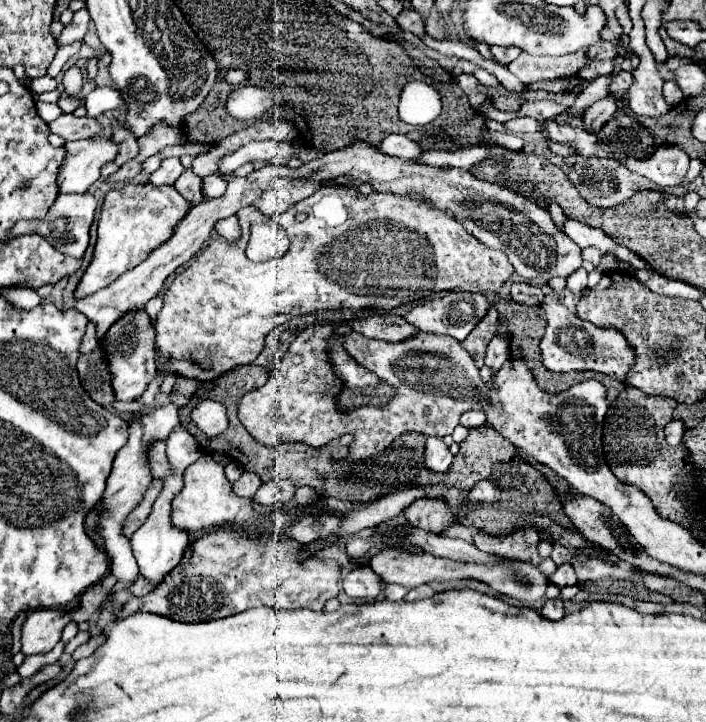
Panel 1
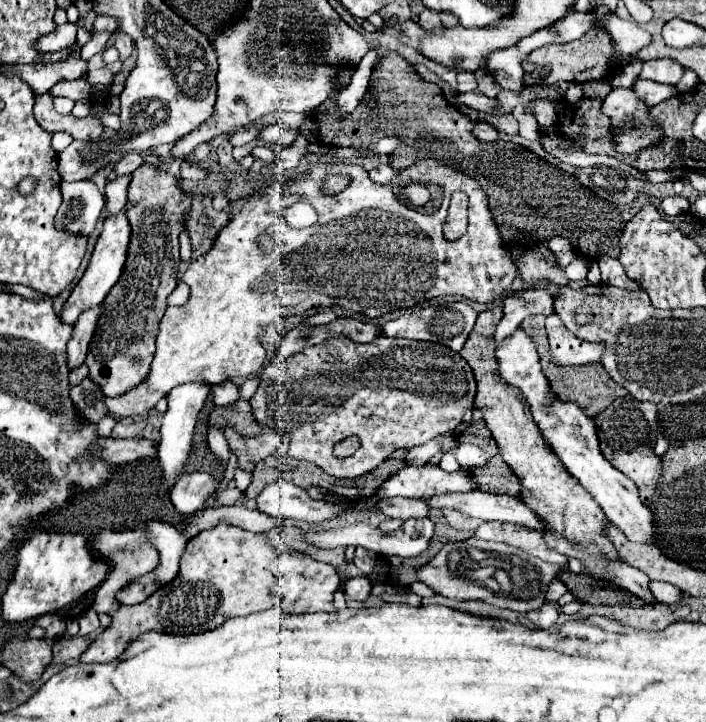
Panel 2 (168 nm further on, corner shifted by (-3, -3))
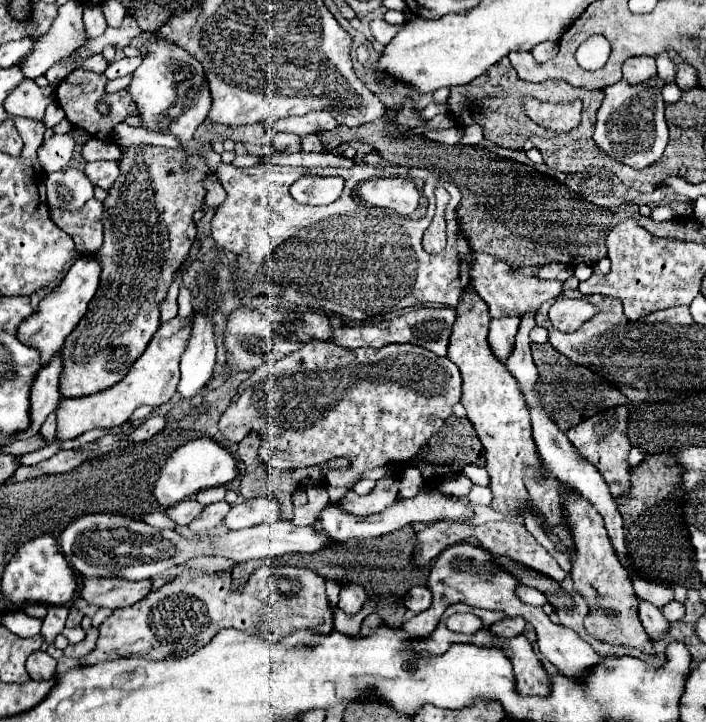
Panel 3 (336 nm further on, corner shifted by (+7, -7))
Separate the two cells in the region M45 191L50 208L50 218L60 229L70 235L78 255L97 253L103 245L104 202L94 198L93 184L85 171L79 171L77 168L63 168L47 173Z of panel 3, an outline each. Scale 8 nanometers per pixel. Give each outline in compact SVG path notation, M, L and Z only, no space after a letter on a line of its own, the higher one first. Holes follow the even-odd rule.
M63 168L47 173L45 191L49 208L75 212L94 198L93 184L85 171Z
M89 199L81 210L70 212L50 208L50 218L74 241L78 255L97 253L103 245L104 202Z

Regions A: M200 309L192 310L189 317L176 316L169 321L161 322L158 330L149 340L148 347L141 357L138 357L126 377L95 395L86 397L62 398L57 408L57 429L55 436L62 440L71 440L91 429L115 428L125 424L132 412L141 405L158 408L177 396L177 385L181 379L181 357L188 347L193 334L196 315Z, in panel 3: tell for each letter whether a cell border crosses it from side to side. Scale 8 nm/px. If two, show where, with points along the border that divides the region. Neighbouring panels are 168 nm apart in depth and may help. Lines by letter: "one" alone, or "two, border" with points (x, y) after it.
A: one

